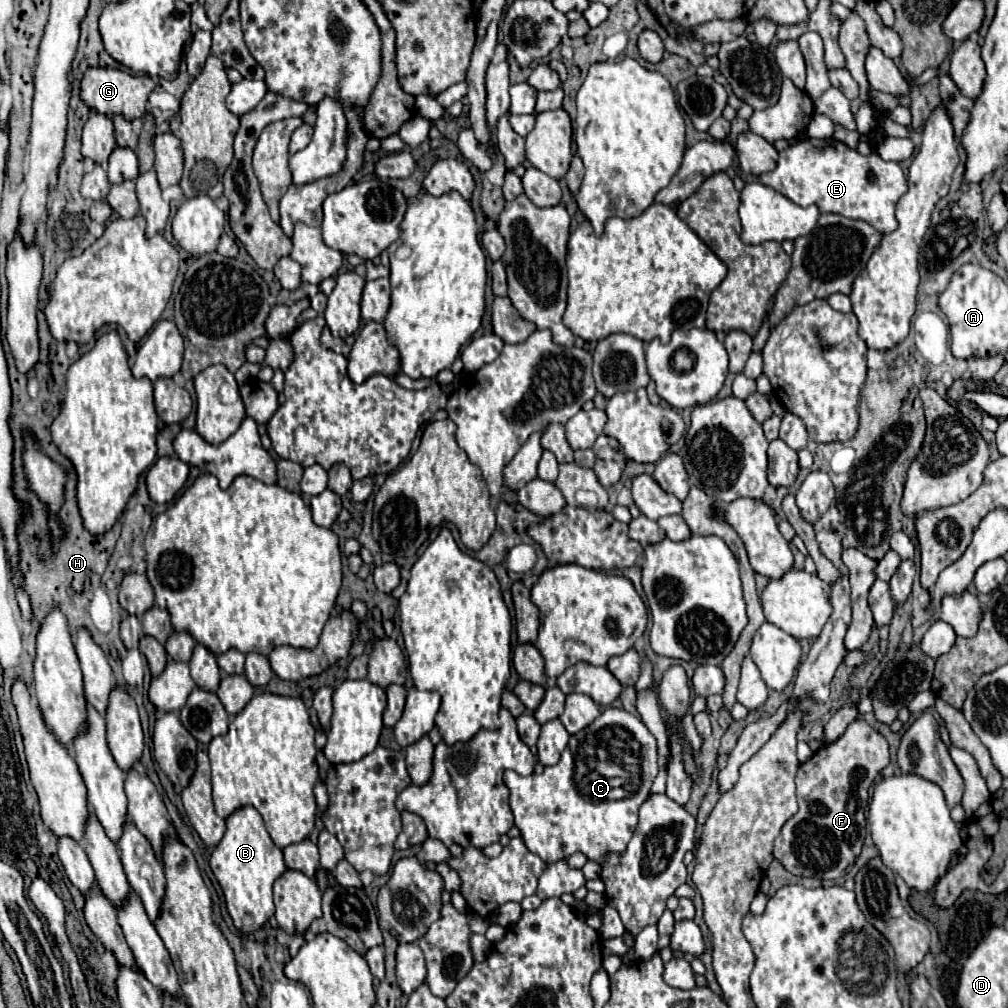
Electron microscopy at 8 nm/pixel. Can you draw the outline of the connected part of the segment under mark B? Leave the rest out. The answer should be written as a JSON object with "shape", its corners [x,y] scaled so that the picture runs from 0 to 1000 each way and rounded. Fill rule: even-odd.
{"shape":[[[239,801],[229,811],[225,811],[225,824],[209,846],[207,858],[221,882],[223,898],[231,918],[239,926],[251,926],[259,922],[261,916],[273,908],[271,876],[285,864],[285,860],[279,842],[269,834],[263,822],[263,814],[253,801]]]}

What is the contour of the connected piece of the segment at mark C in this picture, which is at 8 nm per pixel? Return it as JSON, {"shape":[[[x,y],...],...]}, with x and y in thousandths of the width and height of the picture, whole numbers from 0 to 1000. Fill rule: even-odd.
{"shape":[[[600,703],[584,721],[566,729],[557,755],[553,759],[541,761],[537,769],[529,767],[523,771],[511,765],[501,765],[501,779],[507,783],[507,805],[511,809],[511,818],[521,832],[527,846],[535,848],[541,856],[564,850],[570,844],[582,848],[582,852],[596,856],[602,844],[620,844],[628,822],[632,818],[632,805],[636,797],[644,791],[646,777],[652,769],[652,739],[650,731],[630,709],[620,703]]]}

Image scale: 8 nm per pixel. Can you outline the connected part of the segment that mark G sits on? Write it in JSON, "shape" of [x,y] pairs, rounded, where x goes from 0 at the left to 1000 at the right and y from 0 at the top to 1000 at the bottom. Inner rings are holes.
{"shape":[[[90,66],[84,70],[82,78],[80,78],[80,100],[106,116],[112,114],[120,114],[126,120],[132,118],[140,118],[144,114],[144,106],[146,106],[146,96],[152,90],[154,82],[150,80],[150,76],[142,74],[142,76],[132,76],[124,70],[118,68],[100,68],[100,66]]]}

